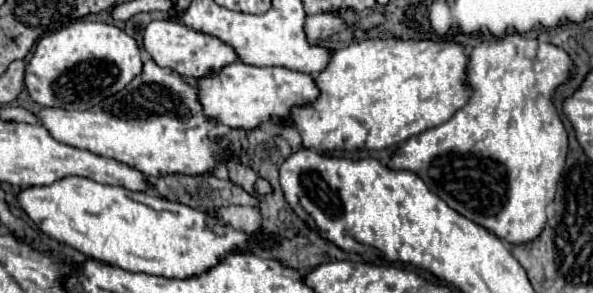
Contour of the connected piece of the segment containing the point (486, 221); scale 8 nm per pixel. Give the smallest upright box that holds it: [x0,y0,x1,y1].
[389,32,575,242]

